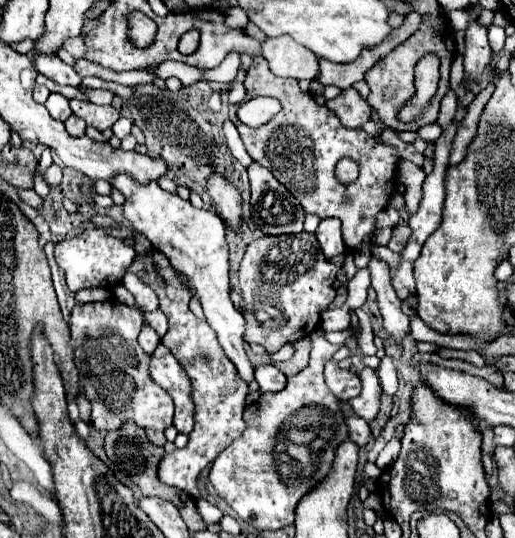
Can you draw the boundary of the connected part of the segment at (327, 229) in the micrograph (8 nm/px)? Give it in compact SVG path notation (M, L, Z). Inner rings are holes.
M337 218L321 220L315 236L317 236L327 260L331 260L335 256L343 256L347 252L343 238L341 238L341 222L337 222Z

